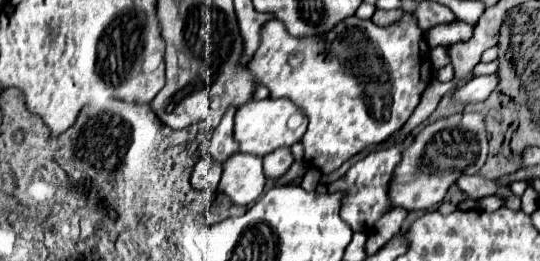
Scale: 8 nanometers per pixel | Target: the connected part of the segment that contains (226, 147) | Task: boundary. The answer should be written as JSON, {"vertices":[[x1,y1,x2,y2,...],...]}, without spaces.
{"vertices":[[229,106,227,112,223,114,219,126,215,128,211,141,208,143,211,156,219,162,223,162,225,156,231,156,233,152,239,152,239,146,233,140,233,116,235,116,235,108]]}

